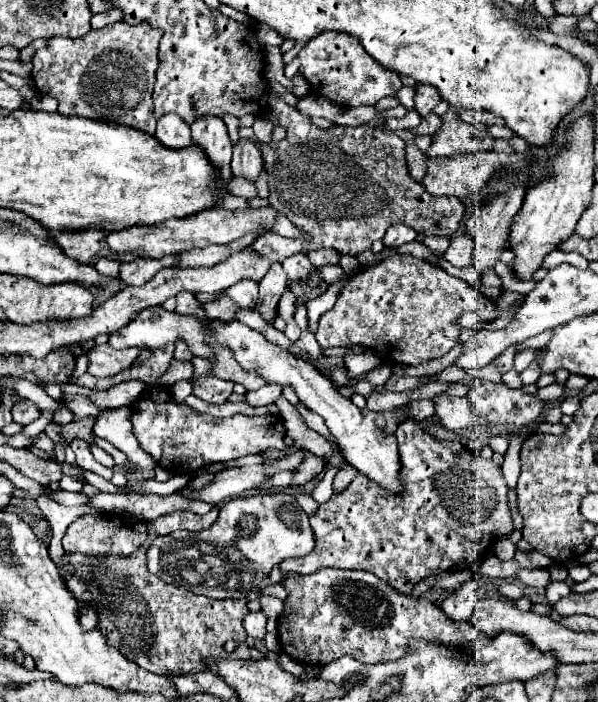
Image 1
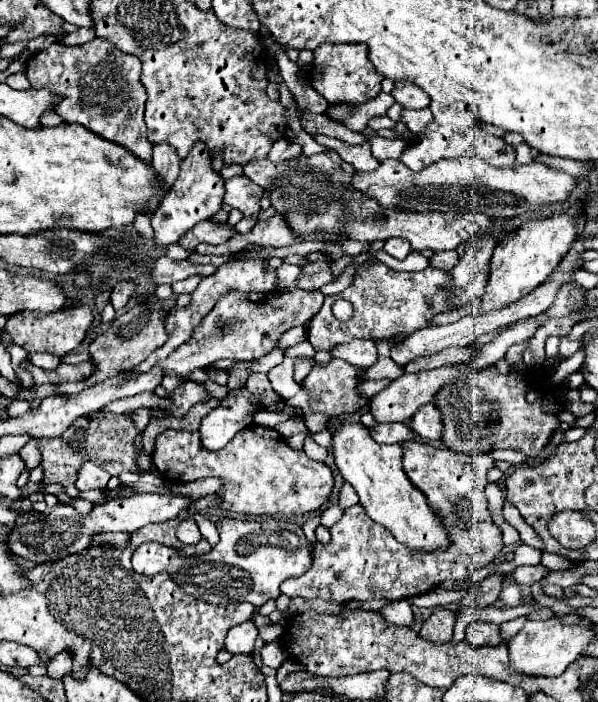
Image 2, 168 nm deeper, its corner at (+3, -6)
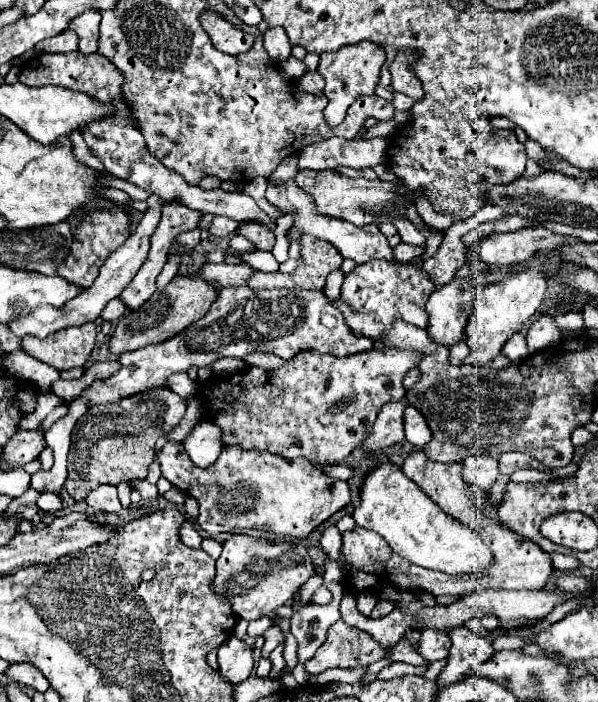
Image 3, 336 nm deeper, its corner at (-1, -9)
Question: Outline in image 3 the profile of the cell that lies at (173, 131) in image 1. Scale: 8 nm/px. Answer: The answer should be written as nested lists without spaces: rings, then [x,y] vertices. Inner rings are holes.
[[[155,194],[149,196],[149,206],[151,210],[143,216],[141,224],[137,226],[137,230],[133,232],[133,236],[127,238],[125,244],[121,244],[107,260],[105,264],[101,266],[101,272],[99,276],[95,278],[95,282],[91,284],[89,290],[83,290],[81,294],[77,294],[71,302],[67,302],[63,308],[51,308],[51,306],[37,306],[35,310],[31,310],[31,314],[25,314],[25,316],[19,316],[15,320],[11,320],[7,326],[9,330],[23,338],[23,336],[35,336],[35,338],[45,338],[47,334],[51,332],[57,332],[57,330],[63,330],[63,328],[69,328],[69,326],[81,326],[81,324],[87,324],[87,322],[95,322],[99,318],[99,314],[103,312],[103,308],[107,306],[109,300],[113,300],[115,296],[119,296],[125,286],[133,280],[133,276],[139,272],[139,268],[143,266],[143,262],[147,260],[147,252],[149,252],[149,238],[151,234],[155,232],[157,224],[159,224],[159,218],[161,218],[161,206],[163,206],[163,200]]]

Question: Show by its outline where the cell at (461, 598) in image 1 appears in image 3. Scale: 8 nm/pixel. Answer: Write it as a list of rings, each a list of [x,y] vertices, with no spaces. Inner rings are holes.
[[[423,630],[417,652],[419,652],[427,662],[435,662],[435,660],[447,658],[449,646],[451,646],[451,640],[449,640],[447,634],[437,632],[437,630]]]

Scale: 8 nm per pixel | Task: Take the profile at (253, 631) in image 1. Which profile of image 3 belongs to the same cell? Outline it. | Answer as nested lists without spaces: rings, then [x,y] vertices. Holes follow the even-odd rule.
[[[237,636],[227,638],[227,642],[219,646],[217,660],[219,674],[223,674],[223,678],[227,678],[231,684],[243,682],[253,670],[253,650]]]

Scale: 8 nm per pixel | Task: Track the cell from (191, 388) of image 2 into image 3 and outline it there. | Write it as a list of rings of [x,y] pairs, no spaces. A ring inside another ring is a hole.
[[[167,388],[135,394],[119,404],[97,404],[83,416],[83,428],[75,426],[69,450],[67,490],[73,498],[85,498],[101,484],[143,480],[155,458],[157,438],[169,434],[185,416],[183,398]]]

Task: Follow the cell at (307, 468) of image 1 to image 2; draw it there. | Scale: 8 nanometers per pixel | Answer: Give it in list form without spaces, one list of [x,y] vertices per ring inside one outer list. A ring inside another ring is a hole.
[[[253,425],[245,427],[233,437],[233,443],[219,451],[203,451],[203,445],[199,443],[199,431],[175,431],[167,429],[155,439],[155,451],[151,455],[153,465],[161,475],[169,475],[171,469],[175,469],[175,481],[185,483],[201,477],[221,477],[225,481],[225,487],[221,491],[223,497],[227,497],[227,503],[221,505],[223,511],[233,513],[247,513],[247,515],[301,515],[307,511],[317,511],[329,497],[333,489],[333,475],[331,469],[325,463],[311,461],[303,451],[293,451],[287,441],[279,435],[279,431]]]

